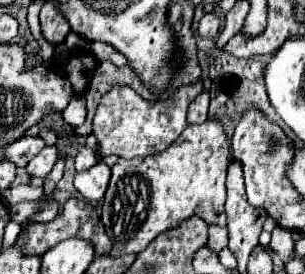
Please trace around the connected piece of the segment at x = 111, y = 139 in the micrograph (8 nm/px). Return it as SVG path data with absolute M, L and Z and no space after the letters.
M197 80L193 84L177 88L177 92L169 94L167 100L145 100L129 86L111 88L101 98L97 114L93 118L93 132L101 144L101 154L135 158L135 156L151 156L151 154L163 152L185 130L187 106L201 90L203 90L203 82Z

